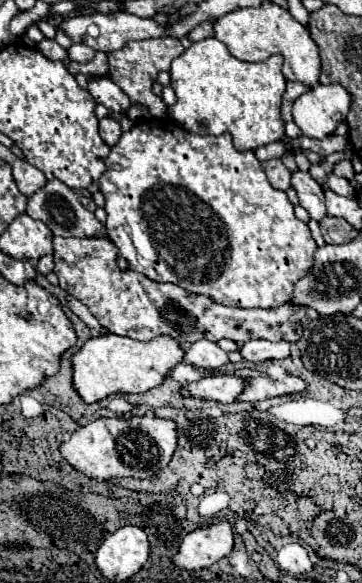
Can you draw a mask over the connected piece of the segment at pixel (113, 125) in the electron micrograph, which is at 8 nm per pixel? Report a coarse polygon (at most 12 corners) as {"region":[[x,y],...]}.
{"region":[[114,117],[100,119],[100,137],[116,145],[122,127]]}

